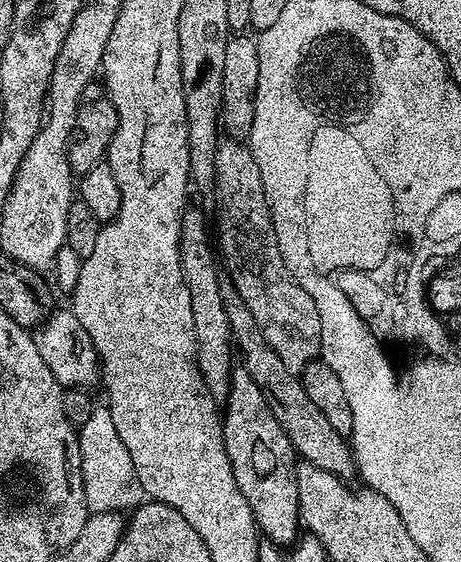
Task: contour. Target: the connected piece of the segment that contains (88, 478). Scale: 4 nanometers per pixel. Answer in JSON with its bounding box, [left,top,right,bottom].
[77,409,144,515]

